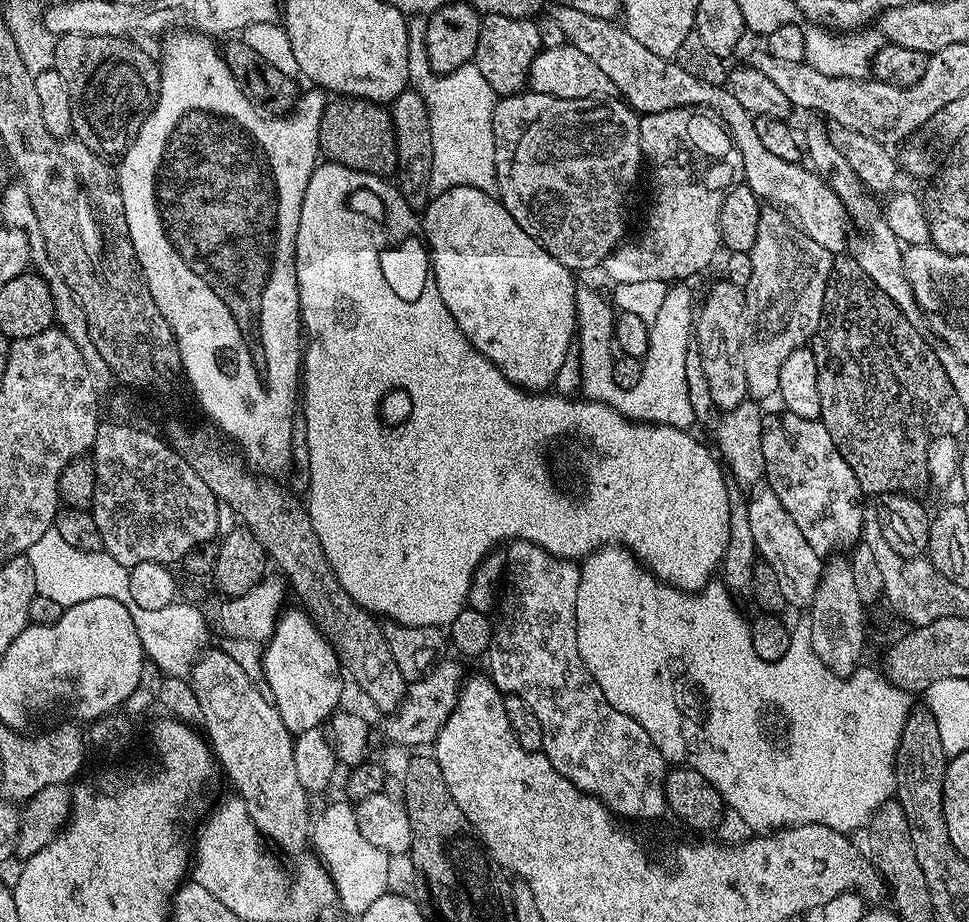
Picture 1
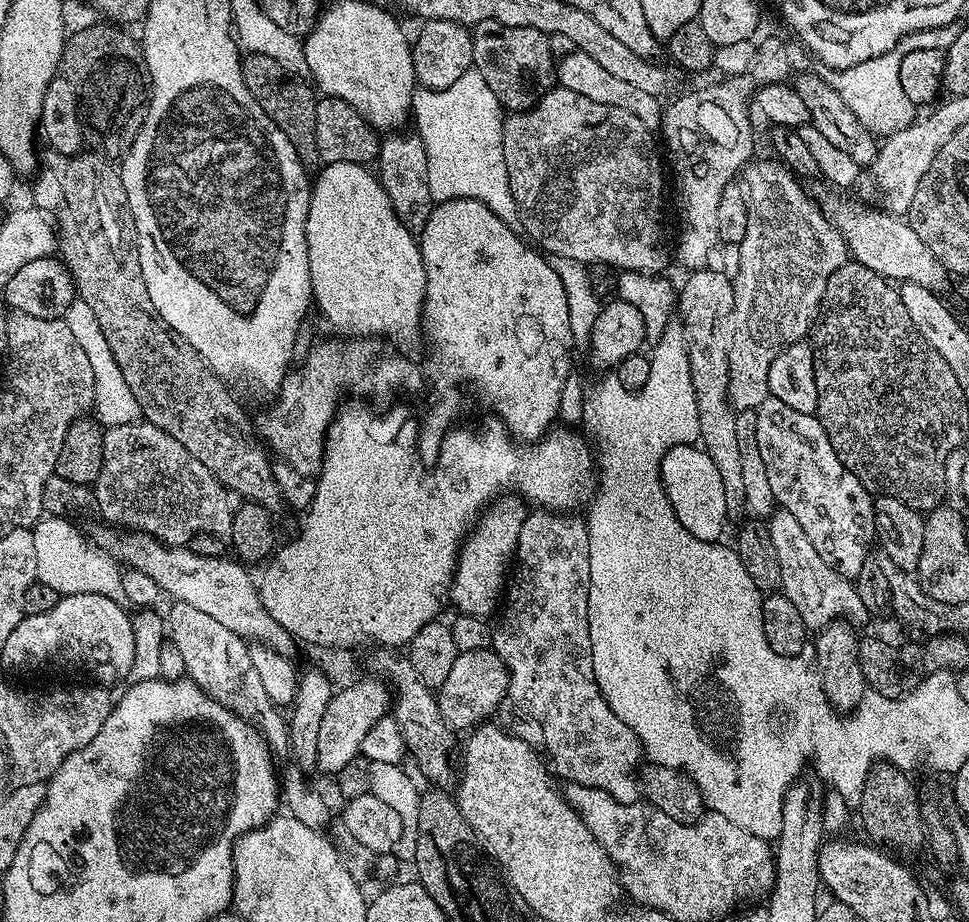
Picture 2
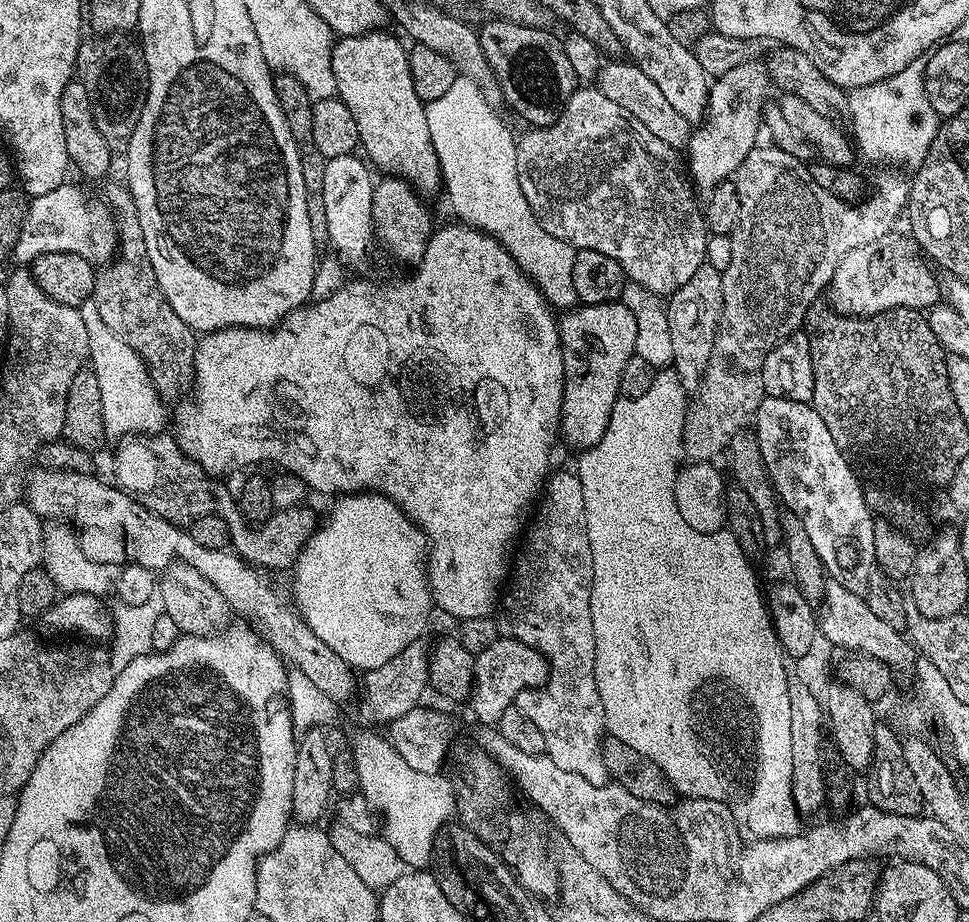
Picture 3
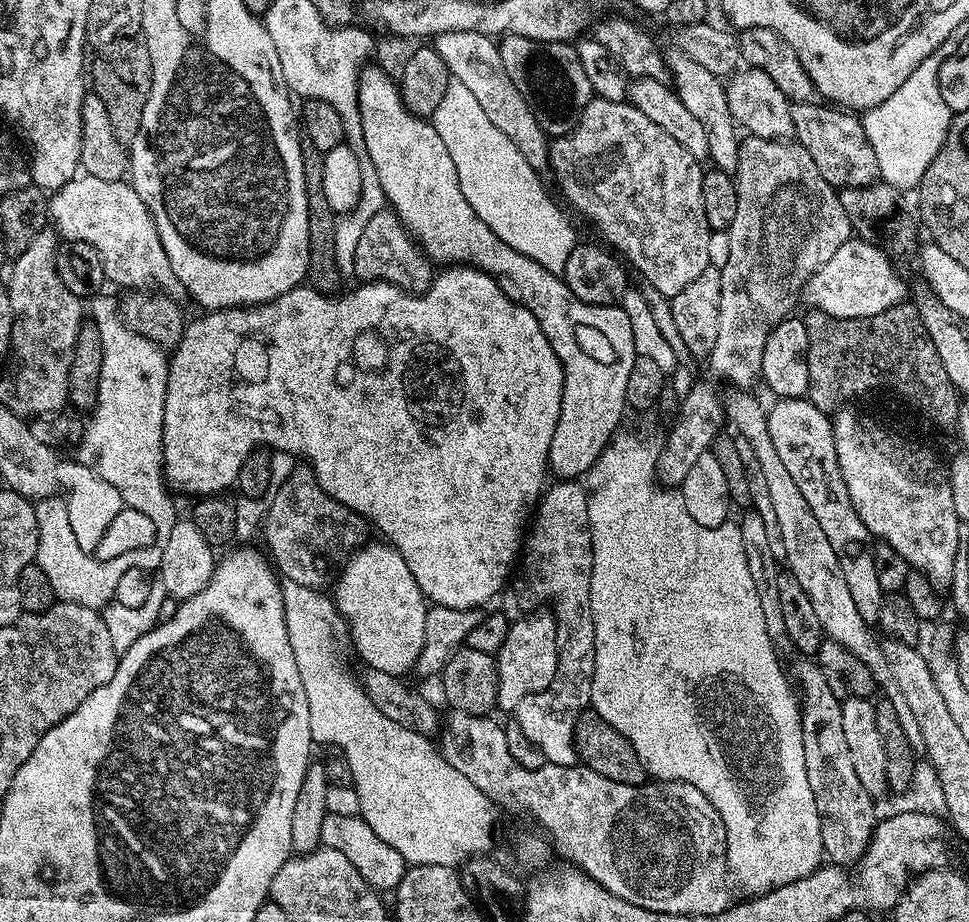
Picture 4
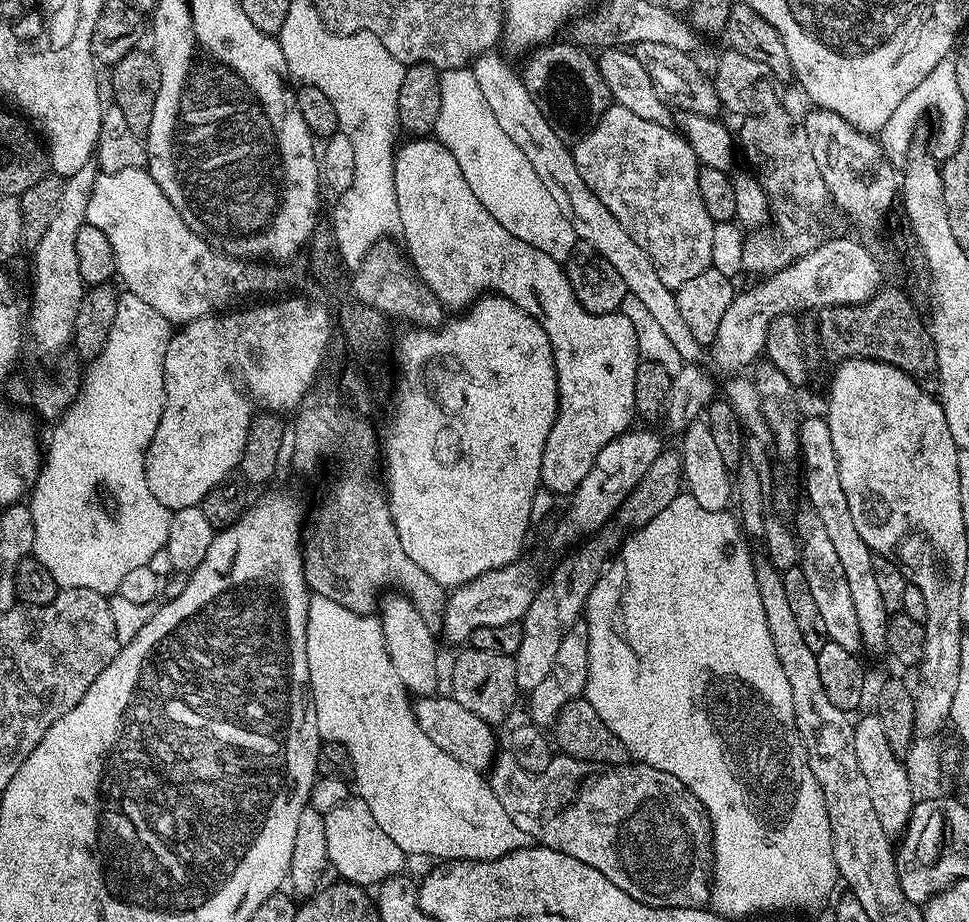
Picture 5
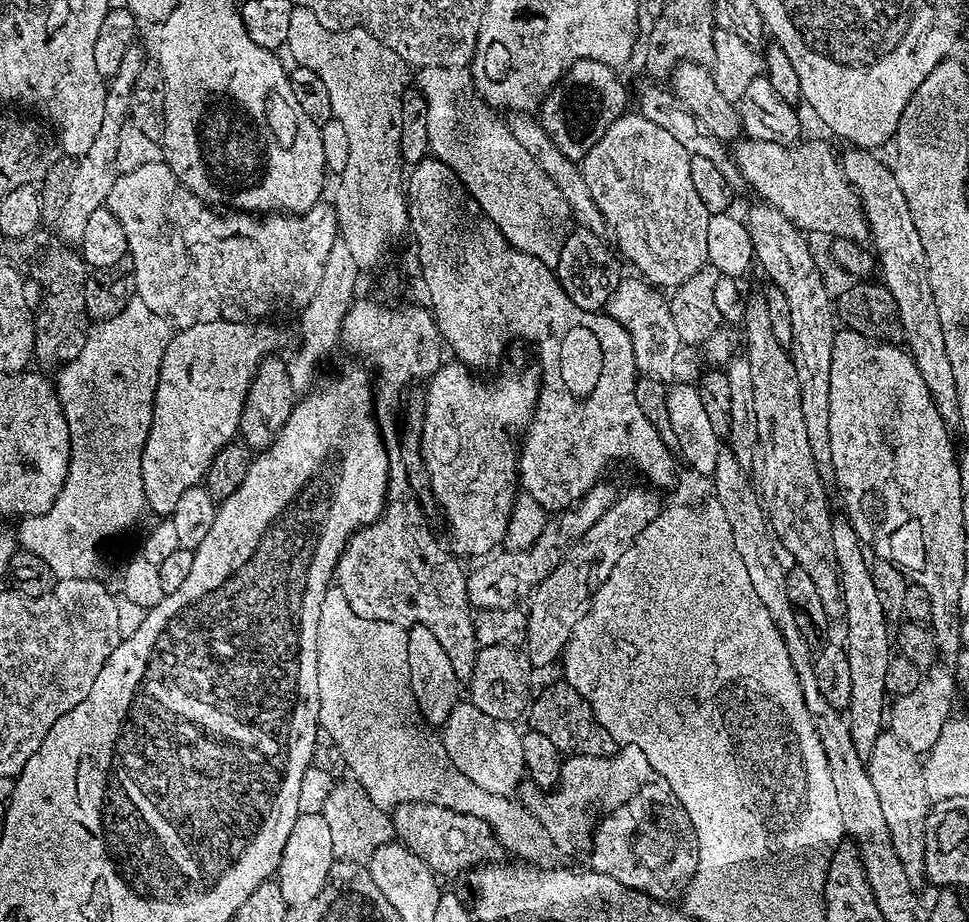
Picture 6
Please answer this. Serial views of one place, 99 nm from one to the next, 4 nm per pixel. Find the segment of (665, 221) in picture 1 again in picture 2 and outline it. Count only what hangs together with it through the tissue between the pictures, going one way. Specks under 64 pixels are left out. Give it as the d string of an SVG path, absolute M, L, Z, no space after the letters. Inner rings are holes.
M701 87L696 89L700 96L692 94L692 100L683 100L677 95L672 108L665 107L662 112L662 144L667 159L669 156L676 167L676 184L684 199L684 244L688 248L681 250L680 264L687 270L705 267L709 263L708 255L717 251L720 240L718 202L722 199L722 190L726 190L728 183L737 179L746 167L740 163L740 156L732 156L732 144L720 144L720 140L712 140L712 136L700 128L700 120L696 120L700 112L692 112L692 104L700 104L708 92L702 91Z

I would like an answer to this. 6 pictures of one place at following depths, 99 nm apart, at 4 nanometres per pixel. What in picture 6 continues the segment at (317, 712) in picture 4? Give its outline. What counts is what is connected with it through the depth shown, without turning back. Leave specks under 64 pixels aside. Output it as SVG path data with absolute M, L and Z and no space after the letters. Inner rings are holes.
M329 586L326 598L322 598L322 614L318 614L318 706L320 707L319 727L332 739L334 747L340 751L344 764L349 768L351 779L370 794L374 806L391 810L398 804L426 802L449 808L454 812L470 814L482 818L492 828L492 833L500 841L501 849L513 852L521 861L537 866L552 866L561 859L562 853L556 847L554 838L542 826L523 803L512 796L499 796L482 790L475 782L470 782L458 766L450 762L444 749L443 739L436 736L431 727L426 726L416 705L416 699L408 677L408 633L390 622L362 618L350 610L342 590Z

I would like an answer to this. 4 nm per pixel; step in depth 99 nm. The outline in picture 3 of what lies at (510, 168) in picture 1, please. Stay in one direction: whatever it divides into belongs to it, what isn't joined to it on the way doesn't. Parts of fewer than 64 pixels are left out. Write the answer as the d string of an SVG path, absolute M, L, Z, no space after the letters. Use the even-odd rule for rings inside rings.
M596 86L577 87L576 93L566 101L560 114L550 126L545 128L529 127L528 132L519 133L516 141L516 161L518 162L518 186L522 186L522 194L526 194L526 202L530 202L530 210L538 218L538 222L546 230L546 234L554 234L562 242L572 245L579 250L598 250L598 254L607 254L609 258L614 258L622 266L625 277L631 283L640 284L646 290L650 290L655 296L667 298L672 293L677 292L698 270L706 263L707 242L710 233L704 223L704 214L701 205L696 205L697 193L694 191L694 185L686 175L686 164L682 159L681 153L672 148L662 138L654 138L630 110L622 110L622 106L617 106L606 98L606 94L600 92Z

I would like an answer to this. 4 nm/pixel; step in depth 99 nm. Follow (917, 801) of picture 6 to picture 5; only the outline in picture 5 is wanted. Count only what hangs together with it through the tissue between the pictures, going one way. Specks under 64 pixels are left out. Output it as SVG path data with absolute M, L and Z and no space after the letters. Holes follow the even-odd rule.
M868 714L853 723L854 754L858 758L858 767L866 774L866 786L870 789L870 799L874 810L878 813L878 822L882 822L882 830L886 830L889 838L896 838L903 833L912 813L914 797L904 769L903 759L890 750L890 742L882 727L882 722L874 714Z

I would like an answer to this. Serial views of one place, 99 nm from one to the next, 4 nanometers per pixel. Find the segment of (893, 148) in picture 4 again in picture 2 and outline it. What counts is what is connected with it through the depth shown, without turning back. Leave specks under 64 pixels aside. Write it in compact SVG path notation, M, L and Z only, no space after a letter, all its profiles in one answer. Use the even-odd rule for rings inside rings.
M889 52L878 58L870 58L870 62L862 62L853 68L834 68L823 73L824 81L834 90L850 110L854 110L858 122L866 126L877 138L891 137L892 133L910 126L918 116L917 105L910 102L906 90L902 90L900 67L902 60L896 60Z

